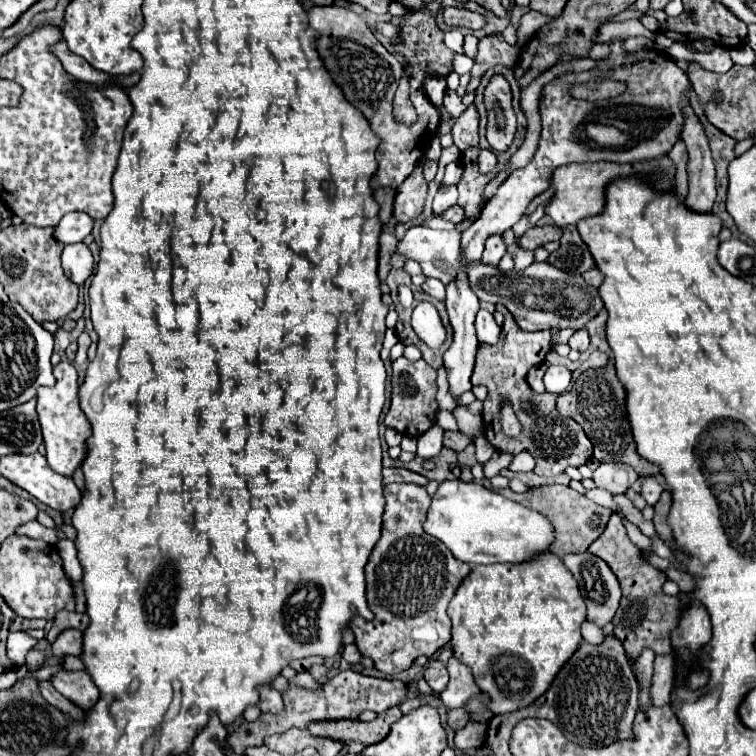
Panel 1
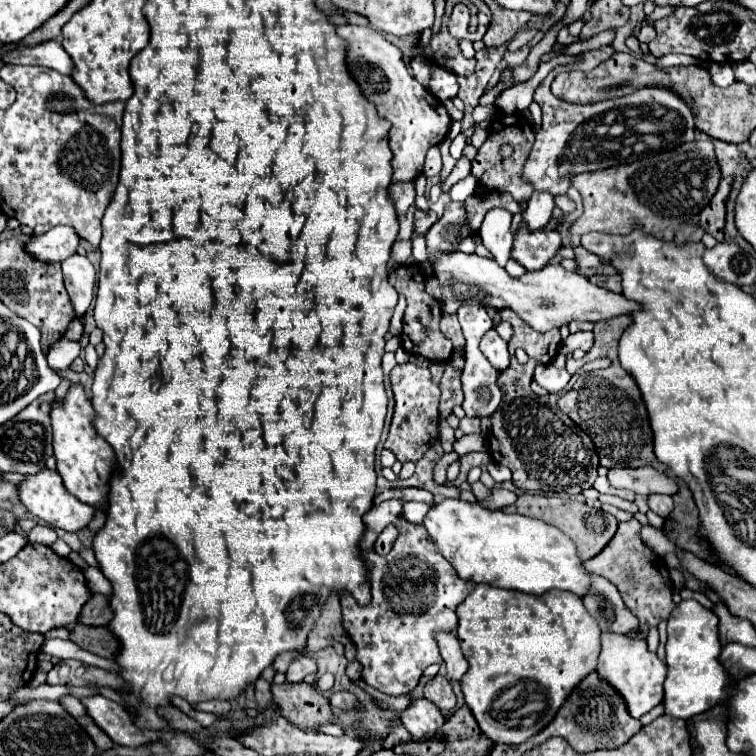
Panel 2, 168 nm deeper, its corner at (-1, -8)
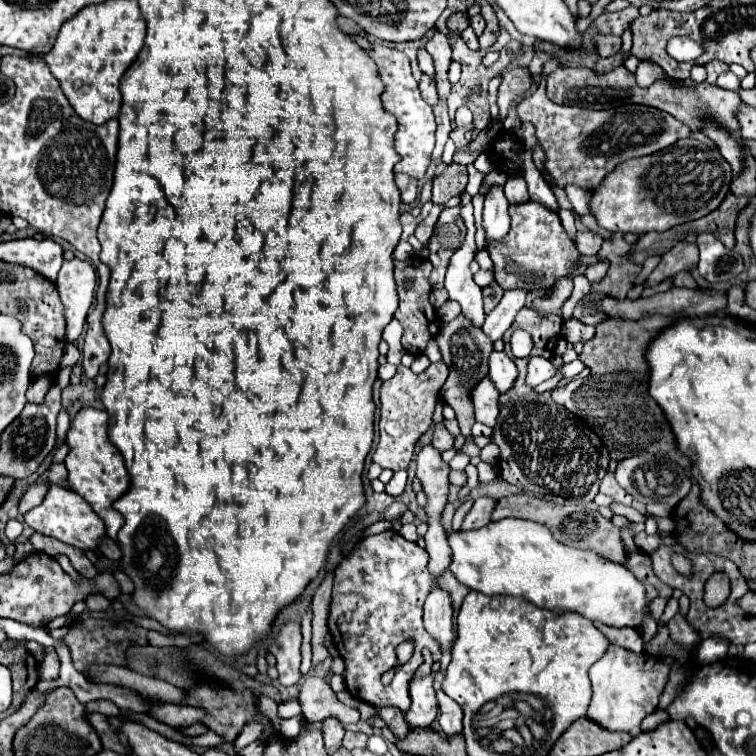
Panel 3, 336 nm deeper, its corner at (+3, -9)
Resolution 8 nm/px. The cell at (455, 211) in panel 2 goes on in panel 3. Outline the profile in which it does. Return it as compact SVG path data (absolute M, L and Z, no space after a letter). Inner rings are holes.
M464 195L460 205L442 209L442 213L438 217L438 223L434 227L434 233L432 233L432 237L426 245L428 251L430 251L428 261L434 267L432 275L430 275L430 283L436 289L444 287L444 275L446 275L446 269L448 269L448 261L450 261L452 253L456 249L460 249L460 245L464 243L466 225L464 225L464 219L460 215L460 209L468 201L470 201L470 197Z

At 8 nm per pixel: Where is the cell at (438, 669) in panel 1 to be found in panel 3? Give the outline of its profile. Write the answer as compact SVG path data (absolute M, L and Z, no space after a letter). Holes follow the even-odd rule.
M442 689L436 691L436 699L438 699L438 707L440 707L440 717L438 717L440 729L446 735L460 733L462 731L462 709L460 709L460 705L454 699L450 699Z

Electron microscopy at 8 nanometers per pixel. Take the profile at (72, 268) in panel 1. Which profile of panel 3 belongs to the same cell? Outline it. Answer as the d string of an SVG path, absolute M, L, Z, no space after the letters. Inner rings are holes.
M82 259L64 261L56 279L56 287L64 305L66 339L74 343L84 329L84 321L94 299L96 273L92 263Z

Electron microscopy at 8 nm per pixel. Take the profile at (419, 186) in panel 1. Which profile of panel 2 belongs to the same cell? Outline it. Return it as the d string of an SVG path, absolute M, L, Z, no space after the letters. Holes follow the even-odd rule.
M416 210L416 218L414 218L414 232L416 234L426 234L428 228L438 220L438 216L433 211L420 212Z

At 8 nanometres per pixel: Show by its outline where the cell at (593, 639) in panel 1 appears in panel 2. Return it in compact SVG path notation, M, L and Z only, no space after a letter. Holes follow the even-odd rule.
M612 632L602 634L602 652L596 672L600 672L600 680L608 680L608 684L612 684L612 688L616 688L620 696L624 696L628 714L636 720L648 714L664 698L662 684L666 678L666 664L656 656L656 652L648 650L644 638L630 638Z

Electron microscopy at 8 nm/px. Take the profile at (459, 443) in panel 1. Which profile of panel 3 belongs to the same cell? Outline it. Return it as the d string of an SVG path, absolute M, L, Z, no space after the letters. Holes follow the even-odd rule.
M438 423L438 425L436 425L432 445L434 445L440 453L446 451L446 449L452 449L452 445L454 445L454 437L448 433L448 429L444 427L444 423Z

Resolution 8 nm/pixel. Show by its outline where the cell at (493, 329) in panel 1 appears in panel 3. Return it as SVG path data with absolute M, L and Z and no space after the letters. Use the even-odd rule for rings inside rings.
M492 351L488 357L488 365L490 365L490 379L494 381L496 389L500 393L508 391L518 373L514 361L504 351Z

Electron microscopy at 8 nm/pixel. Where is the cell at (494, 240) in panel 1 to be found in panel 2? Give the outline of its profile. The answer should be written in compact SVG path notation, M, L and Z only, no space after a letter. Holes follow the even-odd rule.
M492 208L486 212L480 226L482 244L494 254L494 260L500 266L506 266L512 248L512 212L504 208Z

